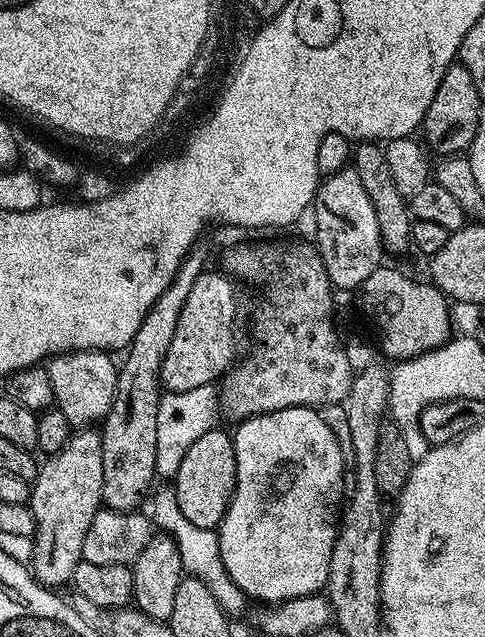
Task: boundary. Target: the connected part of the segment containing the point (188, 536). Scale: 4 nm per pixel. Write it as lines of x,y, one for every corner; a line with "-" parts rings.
170,487
159,491
153,500
153,510
149,512
152,523
156,529
162,530
170,538
176,540
182,571
197,579
203,580
211,594
215,596
226,617
235,618
243,610
245,597
241,589
233,583
226,569
223,568
222,554
219,552
218,536
216,531
198,528
187,519
179,509
177,497

